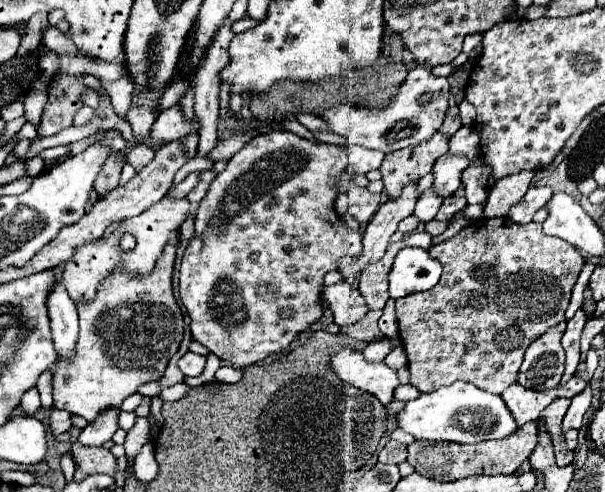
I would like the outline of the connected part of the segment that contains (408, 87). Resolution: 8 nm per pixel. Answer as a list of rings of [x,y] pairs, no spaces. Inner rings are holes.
[[[416,66],[412,72],[408,72],[406,80],[400,86],[400,92],[386,110],[366,110],[366,108],[356,108],[352,104],[340,104],[336,108],[324,110],[322,120],[336,134],[342,134],[350,144],[382,150],[388,154],[394,150],[402,150],[406,146],[416,146],[432,138],[432,134],[444,122],[448,108],[450,108],[448,80],[434,76],[424,66]]]

